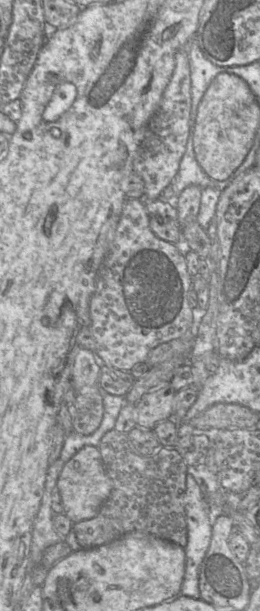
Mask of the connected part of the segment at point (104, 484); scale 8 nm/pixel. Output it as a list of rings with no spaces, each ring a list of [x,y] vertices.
[[[85,446],[80,449],[63,467],[57,489],[61,495],[64,514],[74,523],[94,518],[109,497],[113,482],[108,476],[98,447]]]

